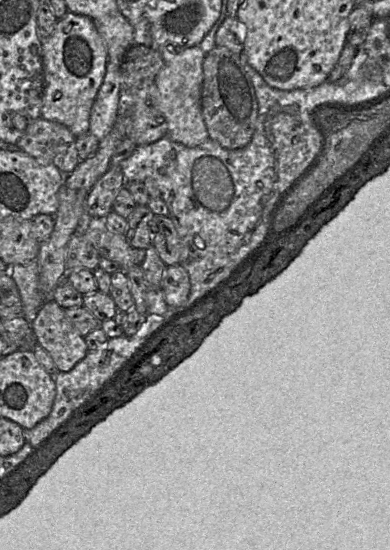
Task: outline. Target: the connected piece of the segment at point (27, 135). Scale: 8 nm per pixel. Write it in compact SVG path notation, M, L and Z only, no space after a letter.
M39 117L27 124L16 146L39 163L55 165L68 175L80 162L75 142L76 137L65 125Z

